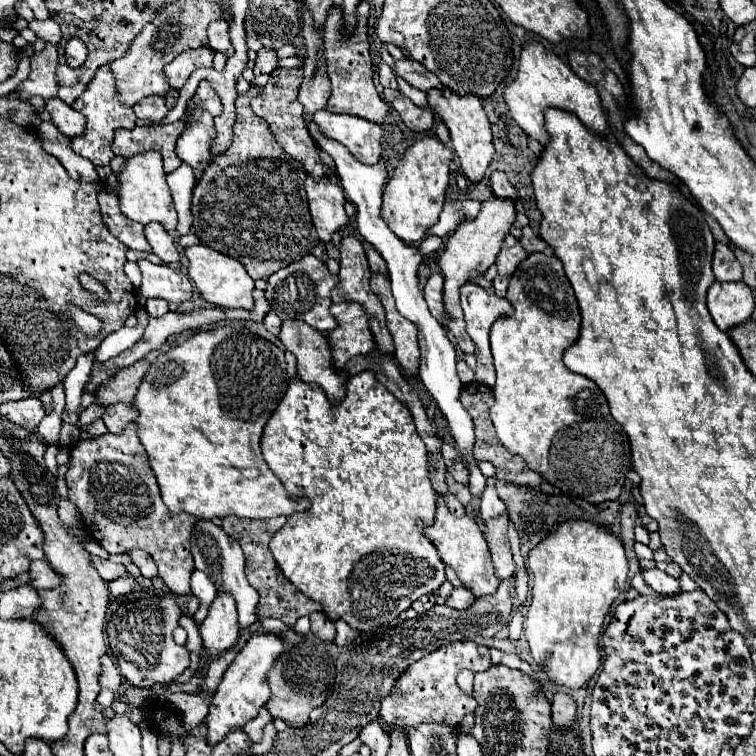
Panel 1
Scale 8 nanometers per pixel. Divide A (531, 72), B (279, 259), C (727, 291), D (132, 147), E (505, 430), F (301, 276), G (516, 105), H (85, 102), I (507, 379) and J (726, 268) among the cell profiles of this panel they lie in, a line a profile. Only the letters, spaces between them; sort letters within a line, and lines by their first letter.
A G
B
C
D
E I
F
H
J

